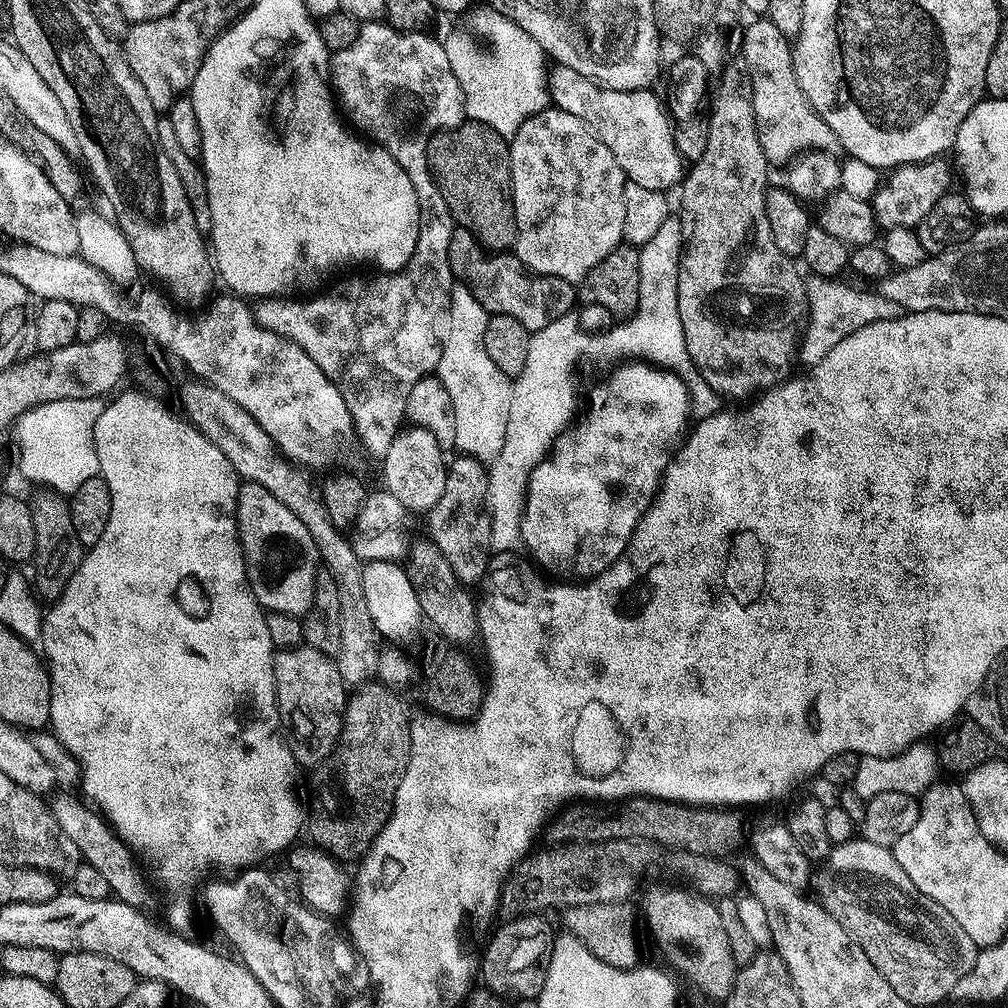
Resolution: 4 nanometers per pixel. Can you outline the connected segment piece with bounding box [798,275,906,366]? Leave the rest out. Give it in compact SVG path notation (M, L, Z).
M826 276L807 277L810 323L800 343L798 360L801 365L804 363L804 366L811 366L822 362L822 358L826 358L826 354L830 354L830 350L842 342L842 338L854 334L854 330L862 330L862 326L870 326L870 322L893 320L905 315L902 306L880 296L876 290L862 292L840 282Z

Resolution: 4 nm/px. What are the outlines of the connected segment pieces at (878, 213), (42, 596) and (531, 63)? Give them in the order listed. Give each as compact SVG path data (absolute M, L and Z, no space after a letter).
M944 158L921 160L918 164L902 164L899 168L891 169L883 177L882 183L877 187L870 201L877 225L884 230L890 228L915 229L916 225L922 222L922 218L926 218L926 214L930 214L930 210L934 210L934 202L938 202L943 196L949 195L951 188L948 187L952 184L952 176L954 180L954 172L950 164L950 169L948 169L946 161L947 159Z
M40 490L37 493L37 496L30 500L36 543L34 592L41 601L55 602L62 590L66 590L74 570L80 568L80 559L84 557L86 548L78 542L78 534L74 534L74 521L70 519L67 499L61 493L51 490Z
M493 10L486 12L485 16L477 18L476 30L488 39L488 52L480 52L478 45L467 44L460 36L445 39L443 45L446 58L450 58L450 70L454 70L458 86L462 86L465 117L511 138L526 118L549 107L548 79L544 68L546 55L538 42L518 25Z

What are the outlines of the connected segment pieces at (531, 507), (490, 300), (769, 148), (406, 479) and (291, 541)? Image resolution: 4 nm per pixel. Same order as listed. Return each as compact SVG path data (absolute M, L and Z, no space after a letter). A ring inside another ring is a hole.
M624 362L621 364L624 365L614 369L589 394L588 409L585 410L584 417L582 417L582 412L579 419L568 424L564 431L556 437L552 447L548 449L548 455L538 461L528 476L528 488L524 491L524 512L520 516L520 538L523 547L528 547L527 555L534 561L535 567L560 582L587 582L593 576L602 575L613 562L623 557L624 553L628 551L628 543L635 534L640 520L647 514L648 508L656 498L656 492L660 489L660 483L664 479L664 472L667 471L668 464L671 463L672 457L675 456L680 445L684 443L686 433L690 428L688 416L693 415L692 398L688 393L688 386L681 376L652 362Z
M459 226L453 227L450 234L448 261L451 275L467 286L470 294L474 294L478 302L482 302L488 313L518 318L518 322L522 322L522 326L526 326L530 334L569 315L573 311L572 303L577 303L578 300L577 289L570 282L528 271L511 251L493 252L478 243L470 230Z
M767 18L749 20L752 21L744 28L739 55L746 62L752 79L754 122L758 130L758 142L762 142L766 158L769 162L788 162L807 150L835 153L838 145L834 130L822 122L814 106L810 106L806 94L802 94L802 86L798 86L790 40Z
M401 427L394 442L390 442L390 450L386 450L382 464L383 487L390 494L394 494L394 498L398 498L398 502L402 502L402 506L407 508L409 513L427 514L436 505L438 498L442 498L442 490L446 490L446 453L438 446L438 442L434 442L434 434L430 434L430 430L426 428Z
M251 482L240 485L236 503L236 526L244 551L244 565L252 593L265 613L277 612L297 618L308 615L314 602L316 575L322 570L318 546L303 524L270 490Z

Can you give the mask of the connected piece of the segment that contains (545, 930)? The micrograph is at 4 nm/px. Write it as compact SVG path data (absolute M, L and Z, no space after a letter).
M522 915L515 918L508 918L508 921L493 934L484 948L484 957L481 955L478 960L478 976L482 979L483 987L489 988L495 996L499 996L505 1002L517 1002L519 1000L536 1000L540 991L544 989L547 965L542 964L547 955L551 953L554 931L544 921L543 915Z

